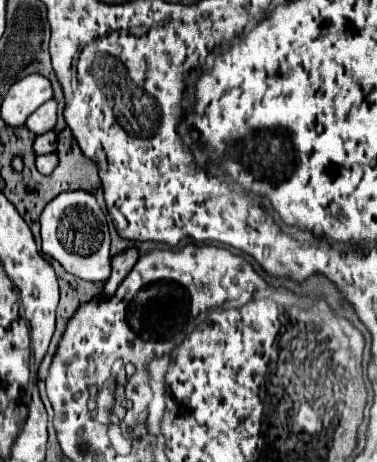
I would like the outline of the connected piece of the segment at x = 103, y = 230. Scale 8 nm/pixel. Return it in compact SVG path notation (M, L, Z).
M65 191L57 195L41 213L43 253L57 259L63 269L85 281L107 281L111 273L107 217L95 197L85 191Z

